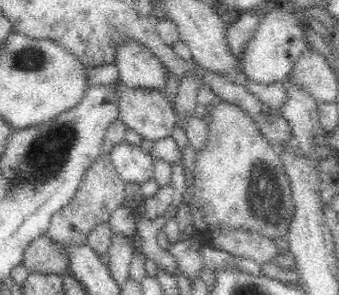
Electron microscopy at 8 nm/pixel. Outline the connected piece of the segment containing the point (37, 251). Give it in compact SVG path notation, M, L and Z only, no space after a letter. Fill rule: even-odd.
M45 234L35 240L26 251L22 265L29 273L62 275L67 271L69 261L64 248L53 243Z

